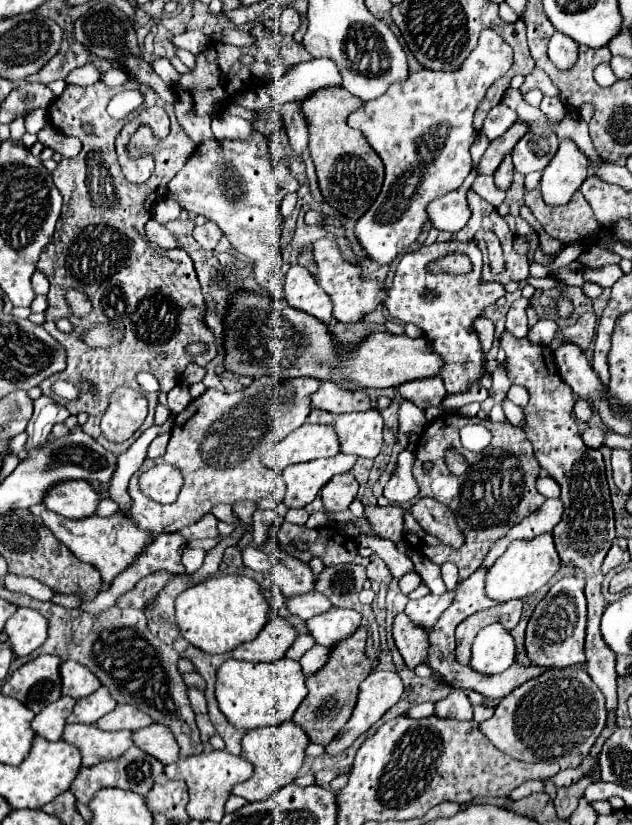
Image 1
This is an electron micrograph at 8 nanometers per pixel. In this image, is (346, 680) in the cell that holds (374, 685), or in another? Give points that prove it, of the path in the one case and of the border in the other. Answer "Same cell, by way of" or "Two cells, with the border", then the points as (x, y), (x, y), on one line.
Two cells, with the border (325, 747), (331, 743), (335, 736), (338, 736), (341, 728), (351, 719), (361, 682), (364, 682), (367, 676), (375, 669)

